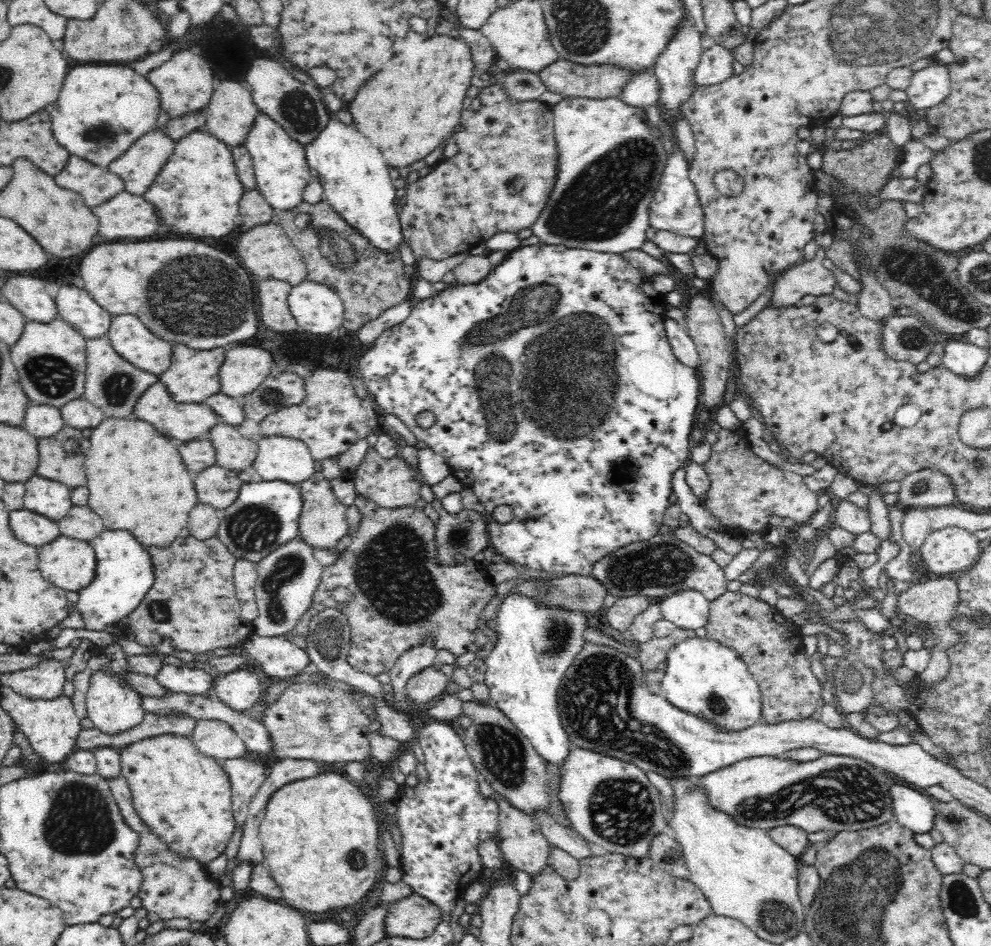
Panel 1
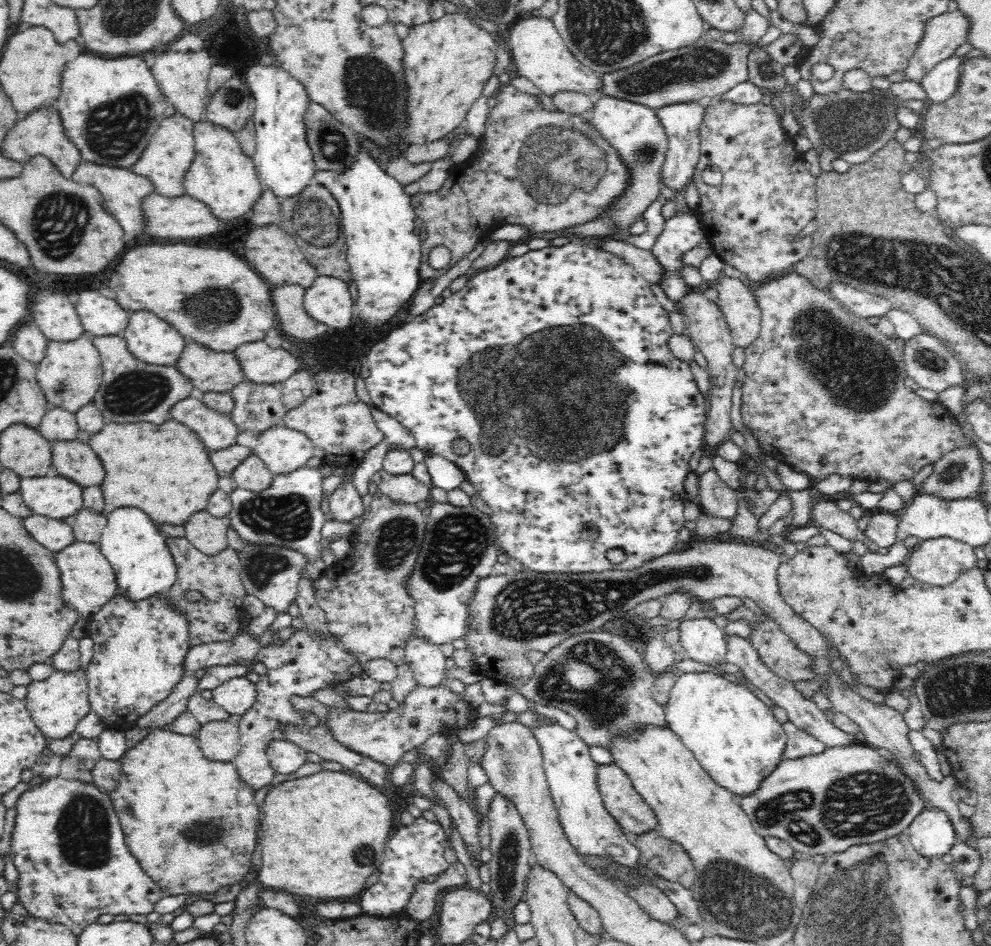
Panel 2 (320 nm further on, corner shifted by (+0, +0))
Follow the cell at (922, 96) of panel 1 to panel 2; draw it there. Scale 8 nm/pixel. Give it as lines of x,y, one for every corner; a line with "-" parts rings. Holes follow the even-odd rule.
952,56
939,62
920,81
928,100
933,103
944,103
956,92
960,80
962,57

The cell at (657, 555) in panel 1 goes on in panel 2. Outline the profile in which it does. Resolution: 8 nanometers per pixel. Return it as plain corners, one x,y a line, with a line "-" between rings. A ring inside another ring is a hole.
736,635
726,639
726,661
740,667
743,676
750,681
756,688
759,688
772,699
776,705
786,710
789,721
798,728
805,730
808,734
821,740
828,747
845,747
856,745
861,742
859,736
848,734
834,726
831,720
828,720
826,713
816,707
816,703
806,699
795,687
794,682
790,682
774,672
770,671
764,662
760,660
758,651
752,646
747,638
741,638

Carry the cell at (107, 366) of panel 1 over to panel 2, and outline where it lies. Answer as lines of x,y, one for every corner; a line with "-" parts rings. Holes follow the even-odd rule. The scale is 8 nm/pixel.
120,334
92,336
102,361
102,385
95,395
94,404
105,423
146,422
163,424
170,420
169,413
176,403
196,396
195,386
186,379
178,367
160,366
138,360
126,347

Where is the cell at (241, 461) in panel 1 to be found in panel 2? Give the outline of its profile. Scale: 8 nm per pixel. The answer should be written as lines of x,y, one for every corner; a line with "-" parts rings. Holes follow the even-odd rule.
252,454
240,467
232,470
231,477
244,490
262,492
272,484
275,474
268,470
260,457

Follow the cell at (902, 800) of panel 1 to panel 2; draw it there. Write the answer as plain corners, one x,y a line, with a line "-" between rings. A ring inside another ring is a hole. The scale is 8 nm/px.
931,807
922,810
914,818
906,833
922,856
941,857
948,854
950,848
959,841
950,817
943,810

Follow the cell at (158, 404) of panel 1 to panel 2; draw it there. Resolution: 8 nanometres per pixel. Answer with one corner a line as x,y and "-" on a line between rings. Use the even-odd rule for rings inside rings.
198,395
182,400
180,403
176,403
171,409
169,417
170,420
176,420
194,431
198,437
200,437
205,447
212,452
225,450
226,448
237,445
236,437
240,431
234,425
230,416
207,408

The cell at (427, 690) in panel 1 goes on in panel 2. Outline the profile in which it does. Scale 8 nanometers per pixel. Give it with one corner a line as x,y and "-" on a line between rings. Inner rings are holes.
416,635
406,643
406,667
411,671
416,684
435,687
444,682
444,672
449,669
450,661
442,655
440,645

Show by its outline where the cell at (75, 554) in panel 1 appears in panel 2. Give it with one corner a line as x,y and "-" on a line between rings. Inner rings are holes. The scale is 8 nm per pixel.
75,540
55,555
56,566
60,571
60,580
62,581
62,598
80,615
88,618
119,594
114,569
102,554
97,543

